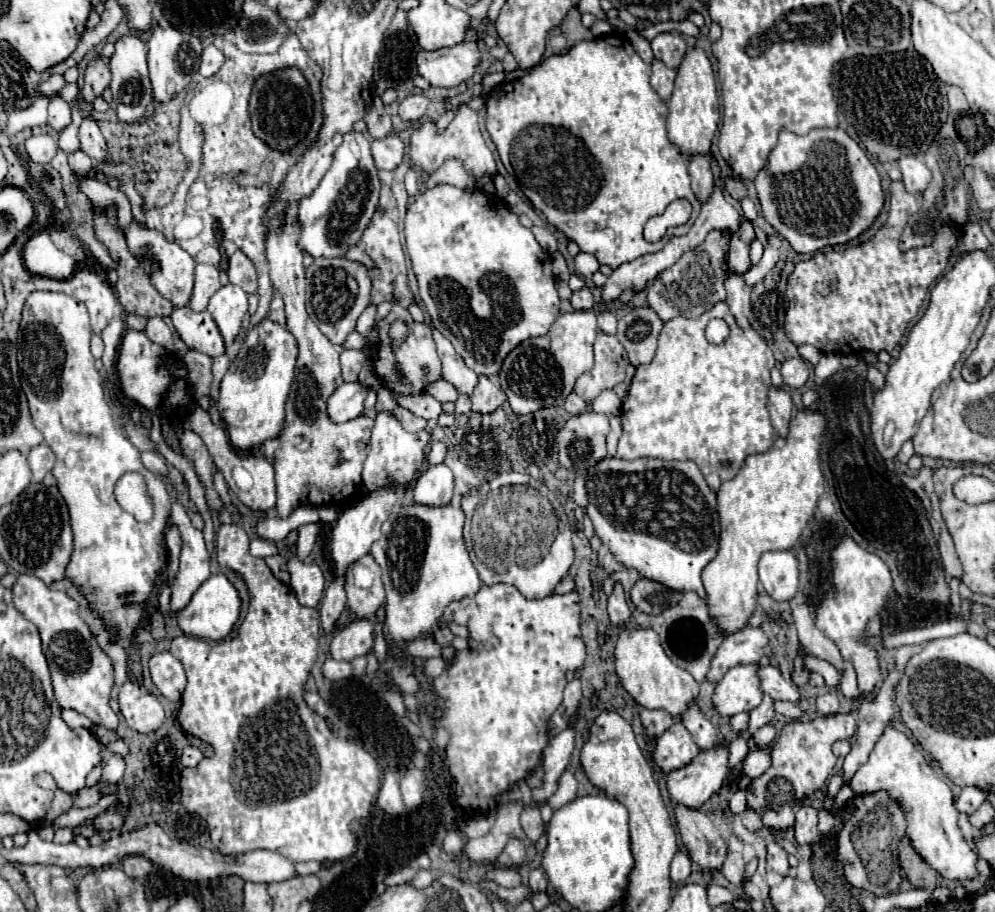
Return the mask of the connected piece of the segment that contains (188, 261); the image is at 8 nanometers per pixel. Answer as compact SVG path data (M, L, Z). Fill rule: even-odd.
M132 220L132 224L126 228L126 242L128 242L128 248L130 248L130 252L134 256L138 256L138 250L142 250L144 244L150 244L150 252L158 260L158 266L160 266L160 270L154 272L154 276L150 278L152 284L156 286L158 292L164 292L164 296L168 296L174 306L180 306L180 304L186 306L188 300L190 300L190 296L192 296L194 266L196 266L194 258L186 250L182 250L176 242L166 240L162 232L146 228L142 222L136 222L136 220Z

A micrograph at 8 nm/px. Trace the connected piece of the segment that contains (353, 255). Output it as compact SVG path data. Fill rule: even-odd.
M356 246L356 248L352 248L352 252L348 252L348 256L346 258L350 258L350 260L362 260L366 266L370 266L370 268L376 268L376 262L364 252L364 246Z

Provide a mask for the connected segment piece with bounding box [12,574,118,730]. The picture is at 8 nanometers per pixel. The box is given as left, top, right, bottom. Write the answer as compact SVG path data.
M18 574L12 586L14 606L26 620L36 624L42 638L42 652L48 660L56 702L60 708L72 708L94 724L102 724L110 730L118 728L118 716L110 708L110 692L114 686L114 664L102 652L96 636L80 616L80 604L64 590L52 590L40 578L32 574Z

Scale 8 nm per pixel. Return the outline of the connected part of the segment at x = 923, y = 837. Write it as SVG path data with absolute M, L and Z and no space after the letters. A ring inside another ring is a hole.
M886 726L884 734L878 738L868 762L850 780L854 796L874 794L884 790L904 812L906 836L920 858L930 864L946 880L968 880L978 876L976 856L966 844L958 828L958 812L954 808L954 798L950 786L934 772L934 768L924 758L924 752L914 744L904 732L894 726Z

